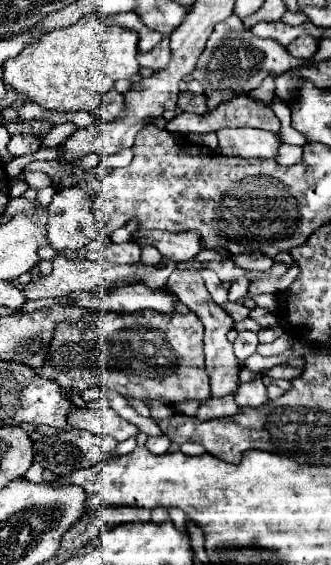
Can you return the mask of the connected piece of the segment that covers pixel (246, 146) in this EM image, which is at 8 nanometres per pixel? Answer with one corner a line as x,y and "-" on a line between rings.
221,128
215,132
219,138
219,150
223,156
261,158
275,160
281,146
277,134
257,128

